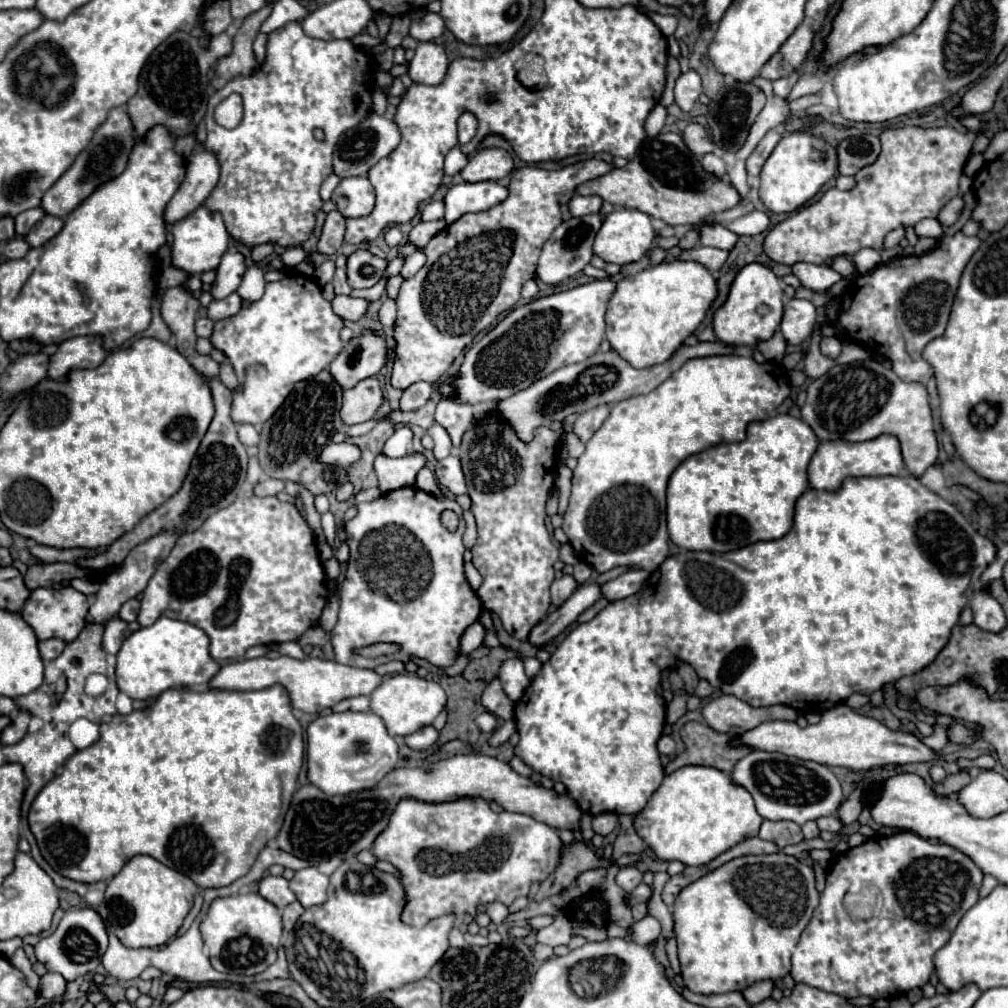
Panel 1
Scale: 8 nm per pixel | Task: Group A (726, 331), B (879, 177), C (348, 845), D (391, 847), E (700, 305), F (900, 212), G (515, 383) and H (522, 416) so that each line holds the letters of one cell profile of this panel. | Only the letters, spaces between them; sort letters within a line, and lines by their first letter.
A
B F
C
D
E
G
H

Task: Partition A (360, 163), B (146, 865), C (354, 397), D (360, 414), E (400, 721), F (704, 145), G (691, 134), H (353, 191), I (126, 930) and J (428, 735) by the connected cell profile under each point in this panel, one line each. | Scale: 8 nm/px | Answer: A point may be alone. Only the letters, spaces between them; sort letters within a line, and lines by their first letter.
A
B I
C D
E
F G
H
J

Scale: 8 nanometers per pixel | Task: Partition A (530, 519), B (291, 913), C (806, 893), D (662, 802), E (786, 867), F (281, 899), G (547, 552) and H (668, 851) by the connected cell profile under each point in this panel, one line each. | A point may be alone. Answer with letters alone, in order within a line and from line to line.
A G
B
C E
D H
F

